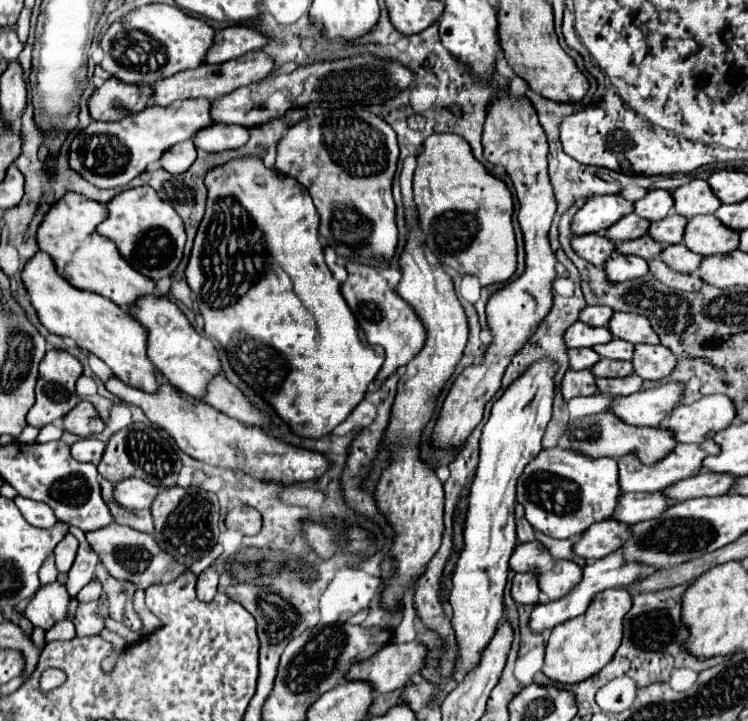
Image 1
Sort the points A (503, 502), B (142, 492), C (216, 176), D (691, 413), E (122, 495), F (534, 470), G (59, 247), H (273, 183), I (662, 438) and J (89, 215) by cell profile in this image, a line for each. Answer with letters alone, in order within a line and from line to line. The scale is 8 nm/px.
A
B E
C H
D
F
G J
I

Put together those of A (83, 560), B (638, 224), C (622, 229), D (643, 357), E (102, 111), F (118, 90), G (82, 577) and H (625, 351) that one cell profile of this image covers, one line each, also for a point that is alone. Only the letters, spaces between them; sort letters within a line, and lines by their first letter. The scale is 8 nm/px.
A G
B C
D
E F
H

